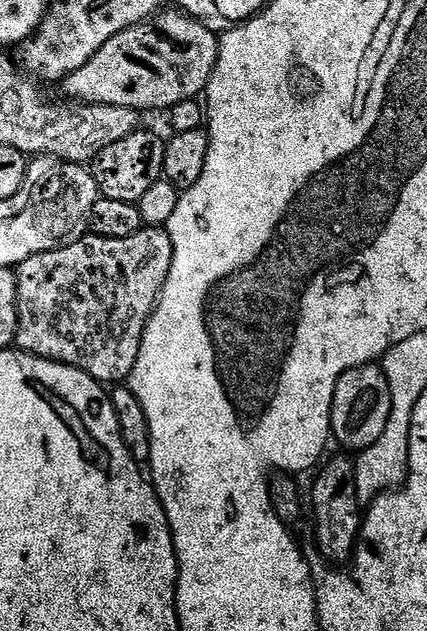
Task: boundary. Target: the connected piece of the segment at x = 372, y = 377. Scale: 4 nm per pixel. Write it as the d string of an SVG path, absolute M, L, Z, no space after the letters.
M380 366L356 367L339 377L333 398L331 435L347 450L353 451L349 453L360 453L375 445L383 429L387 429L387 417L391 417L391 389Z

